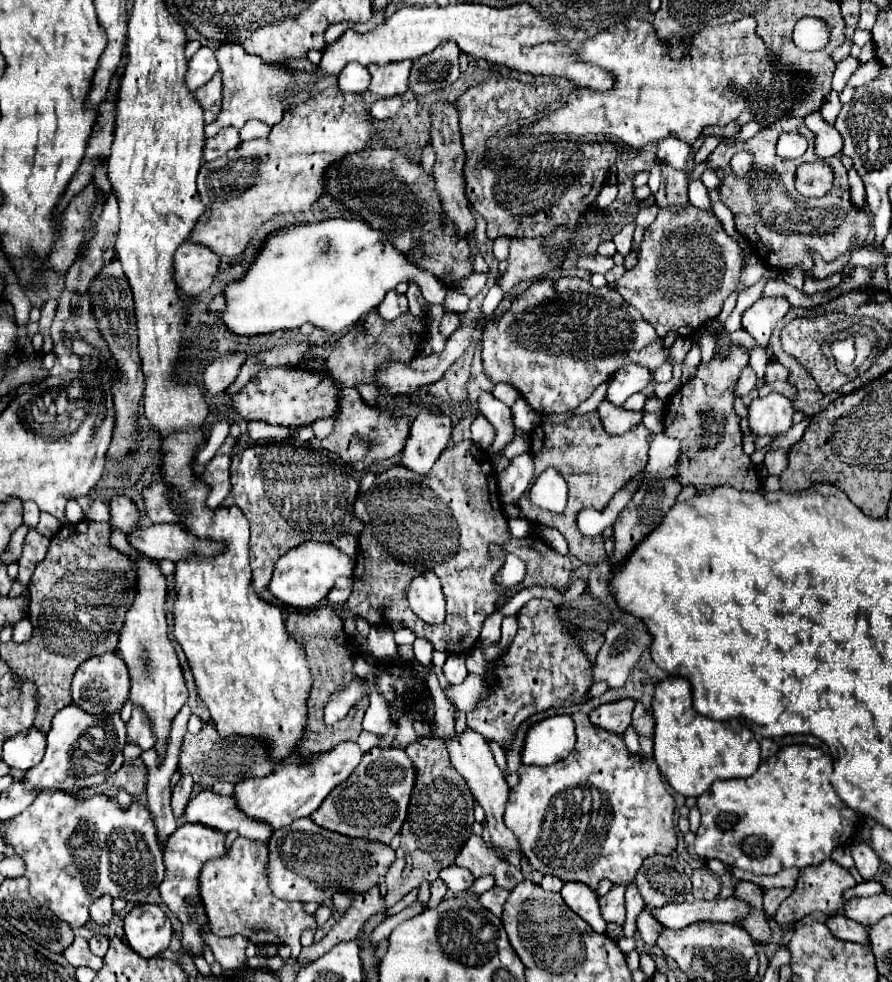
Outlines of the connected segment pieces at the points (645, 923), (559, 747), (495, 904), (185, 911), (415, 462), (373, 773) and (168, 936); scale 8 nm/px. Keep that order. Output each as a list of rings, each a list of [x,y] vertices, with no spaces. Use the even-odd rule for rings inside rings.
[[[646,910],[640,912],[636,926],[638,926],[638,934],[642,936],[642,940],[644,940],[646,944],[654,944],[656,938],[658,938],[658,934],[662,932],[662,926],[660,926],[660,924],[650,916],[650,912],[646,912]]]
[[[552,716],[534,724],[526,734],[522,750],[522,764],[548,766],[564,760],[576,744],[576,730],[572,716]]]
[[[494,886],[492,890],[488,890],[488,892],[484,892],[480,896],[480,902],[482,902],[484,908],[488,908],[490,912],[494,912],[496,916],[502,916],[502,910],[504,910],[504,904],[506,904],[508,896],[510,896],[508,890],[502,890],[502,888]]]
[[[186,822],[180,828],[176,828],[176,832],[168,838],[166,848],[164,848],[164,880],[158,886],[158,892],[162,896],[162,902],[168,906],[168,910],[172,914],[176,914],[182,922],[182,952],[194,956],[194,954],[202,954],[202,950],[206,948],[206,944],[200,938],[200,926],[208,924],[200,896],[198,896],[198,874],[200,868],[206,860],[218,858],[226,852],[224,848],[224,834],[208,828],[204,824],[198,822]]]
[[[430,408],[422,410],[412,422],[412,432],[406,440],[404,458],[400,464],[418,474],[426,474],[438,460],[440,452],[448,446],[450,434],[452,420],[448,416]]]
[[[372,748],[362,756],[360,766],[348,780],[330,792],[310,820],[326,830],[346,834],[350,838],[368,838],[390,844],[392,836],[402,828],[406,818],[410,792],[414,786],[414,766],[404,750]]]
[[[140,904],[124,918],[124,932],[130,948],[144,956],[160,956],[172,940],[172,922],[158,904]]]

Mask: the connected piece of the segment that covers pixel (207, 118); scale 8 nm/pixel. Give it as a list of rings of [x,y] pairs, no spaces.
[[[216,72],[210,82],[206,82],[202,88],[194,92],[194,98],[200,102],[204,110],[204,124],[210,124],[218,112],[220,112],[220,102],[222,102],[222,74]]]

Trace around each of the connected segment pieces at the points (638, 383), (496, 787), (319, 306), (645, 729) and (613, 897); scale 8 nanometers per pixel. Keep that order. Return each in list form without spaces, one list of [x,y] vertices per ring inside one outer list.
[[[626,364],[626,368],[620,368],[614,374],[614,380],[608,386],[606,400],[614,406],[620,406],[628,396],[642,392],[652,380],[652,372],[648,368],[642,368],[638,364]]]
[[[464,728],[462,732],[456,732],[452,738],[446,738],[446,748],[452,760],[452,766],[464,776],[470,792],[474,792],[474,798],[478,800],[478,804],[484,808],[486,812],[486,824],[490,830],[490,838],[492,838],[492,846],[506,850],[506,852],[522,852],[520,850],[520,842],[516,840],[516,836],[512,834],[512,830],[506,828],[504,824],[504,808],[508,802],[508,784],[500,772],[500,768],[494,762],[492,750],[488,746],[488,742],[484,740],[482,734],[474,732],[472,728]]]
[[[338,218],[278,230],[266,240],[260,256],[248,268],[246,276],[226,286],[226,310],[222,312],[222,322],[238,336],[296,330],[304,322],[312,322],[316,328],[330,332],[346,330],[354,326],[370,308],[376,308],[384,300],[386,292],[394,290],[398,282],[406,282],[406,276],[402,276],[402,260],[404,254],[396,250],[382,230],[360,220]]]
[[[640,702],[636,704],[636,708],[632,712],[632,726],[636,728],[636,732],[640,736],[652,736],[654,734],[654,720]]]
[[[614,886],[606,896],[598,898],[602,918],[606,922],[624,926],[626,922],[626,908],[624,908],[624,886]]]

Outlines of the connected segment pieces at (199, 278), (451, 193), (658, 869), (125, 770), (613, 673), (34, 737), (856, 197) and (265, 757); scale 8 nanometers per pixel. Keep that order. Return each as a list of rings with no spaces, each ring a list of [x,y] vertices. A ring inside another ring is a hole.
[[[186,240],[174,256],[176,284],[182,294],[198,296],[210,288],[220,272],[220,258],[204,244]]]
[[[436,104],[434,106],[434,118],[432,118],[432,146],[436,152],[436,164],[434,164],[434,182],[436,192],[442,202],[444,214],[454,222],[458,236],[470,238],[476,228],[476,220],[468,208],[468,200],[464,196],[464,176],[462,168],[466,162],[466,154],[462,148],[462,138],[458,130],[458,110],[448,104]]]
[[[650,856],[638,870],[634,884],[638,886],[646,908],[662,908],[668,902],[684,902],[690,898],[690,878],[684,864],[676,856]]]
[[[136,758],[130,762],[124,762],[122,768],[114,776],[108,776],[102,784],[84,786],[70,794],[76,796],[78,800],[92,798],[94,794],[104,794],[108,798],[116,798],[116,794],[120,790],[126,790],[132,796],[140,796],[146,790],[146,784],[148,784],[148,768],[140,758]]]
[[[626,612],[622,614],[622,618],[616,624],[612,624],[606,630],[604,636],[606,636],[606,642],[600,648],[598,658],[594,662],[594,670],[592,670],[594,682],[606,680],[610,688],[620,688],[620,686],[624,686],[624,682],[626,682],[628,674],[632,672],[632,668],[636,666],[636,662],[640,660],[642,652],[646,652],[650,648],[654,638],[650,636],[646,624],[640,618],[636,618],[634,614],[626,614]]]
[[[30,728],[20,732],[18,736],[6,740],[4,744],[4,762],[16,770],[30,770],[32,766],[40,764],[46,752],[46,734],[38,728]]]
[[[853,166],[848,170],[848,179],[852,190],[852,202],[854,202],[856,206],[863,206],[866,200],[865,187]]]
[[[208,720],[208,722],[204,722],[204,726],[198,734],[186,734],[184,736],[178,770],[182,776],[192,774],[192,778],[198,786],[210,788],[216,782],[238,784],[240,780],[248,780],[248,778],[256,778],[256,776],[268,776],[270,772],[274,772],[274,768],[278,764],[282,764],[282,762],[278,762],[270,754],[268,746],[262,740],[248,738],[248,736],[228,736],[222,740],[222,736],[216,732],[212,720]]]

